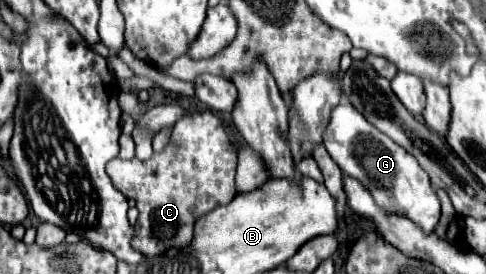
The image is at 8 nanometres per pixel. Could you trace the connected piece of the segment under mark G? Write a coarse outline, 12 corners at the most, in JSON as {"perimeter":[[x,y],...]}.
{"perimeter":[[350,103],[322,141],[382,209],[426,233],[440,201],[406,149]]}

